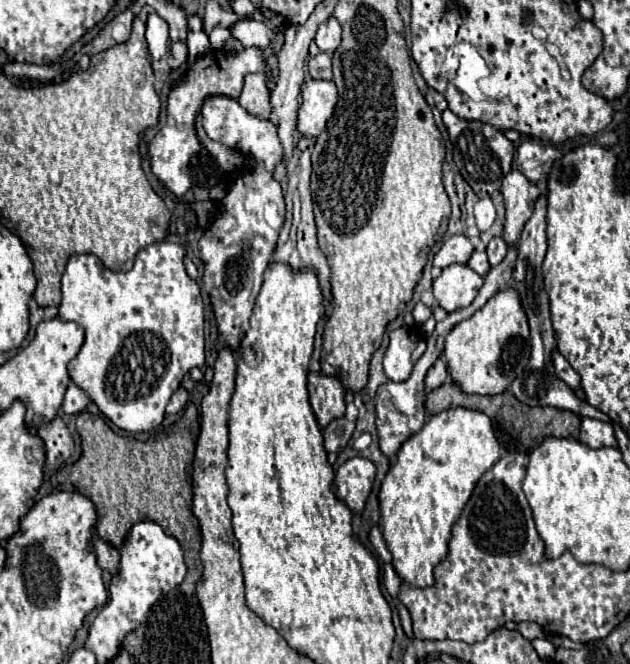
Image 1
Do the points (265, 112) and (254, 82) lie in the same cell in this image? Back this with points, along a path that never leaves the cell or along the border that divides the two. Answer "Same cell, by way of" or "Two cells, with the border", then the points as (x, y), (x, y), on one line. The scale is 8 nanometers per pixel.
Same cell, by way of (264, 97)

